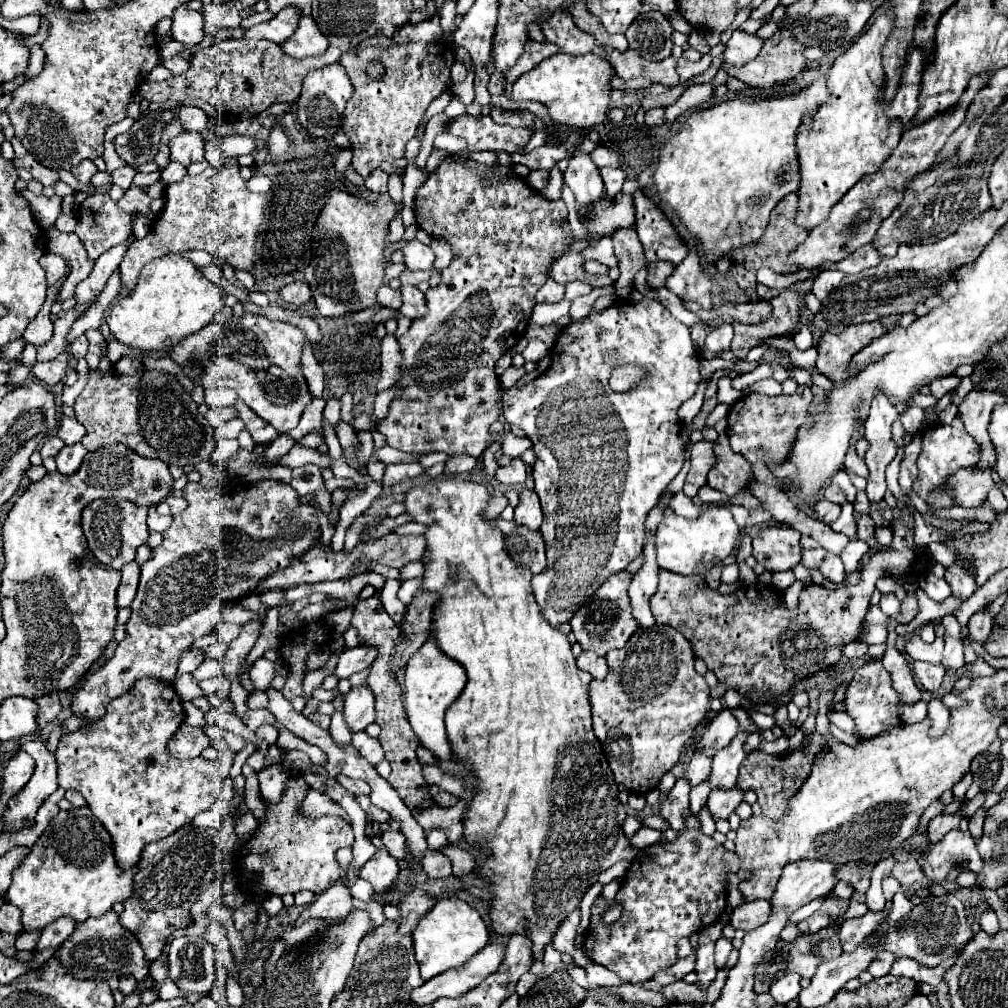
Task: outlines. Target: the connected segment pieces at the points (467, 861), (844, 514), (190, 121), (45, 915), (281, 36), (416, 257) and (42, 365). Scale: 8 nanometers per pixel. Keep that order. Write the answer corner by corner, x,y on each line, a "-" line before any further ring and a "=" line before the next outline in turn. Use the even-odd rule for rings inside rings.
449,844
449,846
445,846
445,848
439,848
439,852
445,854
445,856
451,860
451,864
453,864
453,874
459,876
459,878
465,876
465,874
469,874
469,872
473,872
473,870
477,868
475,856
473,856
469,850
457,846
457,844
=
845,502
845,504
841,506
841,516
831,524
831,528
833,528
835,532
843,532
843,534
849,536
849,538
855,536
857,526
855,526
855,520
853,520
853,504
=
181,106
177,110
177,120
181,122
181,126
189,132
201,132
207,126
207,116
203,110
193,108
193,106
=
87,806
71,808
51,818
43,836
33,844
31,854
13,870
13,882
5,898
21,910
21,924
25,930
43,930
59,916
69,914
75,922
83,922
89,916
105,914
115,902
125,902
133,892
131,884
135,874
137,866
129,870
121,870
117,866
117,860
113,856
113,840
103,824
93,816
93,812
=
287,6
279,14
275,14
273,20
269,20
265,24
251,26
249,30
243,30
243,38
245,40
253,40
253,38
271,40
275,44
283,44
295,32
299,16
301,16
301,12
297,8
=
419,240
405,244
403,256
409,270
429,270
433,266
433,250
=
61,352
55,360
51,362
37,362
33,366
33,376
43,382
45,386
55,386
57,382
61,382
67,374
67,366
69,366
69,360
67,360
67,354

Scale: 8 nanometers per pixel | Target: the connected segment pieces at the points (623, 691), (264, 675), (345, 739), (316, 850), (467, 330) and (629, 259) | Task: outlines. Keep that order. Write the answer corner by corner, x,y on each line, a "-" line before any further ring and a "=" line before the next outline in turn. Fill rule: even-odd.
653,626
649,630
639,628
629,638
625,648
611,650
607,654
607,664
607,678
591,682
593,730
603,746
615,782
625,784
633,794
645,794
647,790
655,788
661,776
677,764
683,744
705,718
711,700
709,686
693,668
693,650
689,650
689,642
667,626
=
259,658
251,668
249,668
249,676
255,684
257,690
267,690
271,686
271,680
273,680
273,674
275,674
275,666
273,662
269,662
267,658
=
335,712
335,714
333,714
329,732
339,747
345,748
350,745
352,735
347,724
343,722
343,714
341,714
341,712
=
289,774
281,802
265,802
265,820
247,840
247,854
239,856
239,870
247,876
247,884
251,890
255,890
259,882
259,886
263,886
263,890
271,896
297,894
301,890
321,894
345,874
345,870
335,860
335,852
343,846
353,844
351,824
339,816
323,816
313,822
301,818
297,814
297,806
301,804
307,790
309,784
301,774
-
265,852
269,854
269,862
263,858
=
447,158
435,172
429,174
429,178
425,180
425,184
419,188
417,192
417,200
415,200
415,218
417,218
417,226
421,230
425,230
427,234
435,236
435,238
443,238
451,244
451,250
453,250
453,260
451,264
441,272
441,282
433,288
429,288
425,292
425,304
427,304
427,314
423,318
417,318
413,320
411,328
407,330
407,334
401,336
399,340
399,348
401,348
401,354
403,354
403,362
401,362
401,376
397,380
397,388
399,388
399,394
393,398
393,402
389,404
389,414
387,418
377,426
377,430
387,438
387,444
391,448
397,448
401,452
407,452
407,454
429,454
429,452
445,452
449,456
459,456
459,454
469,454
473,458
479,458
483,452
485,452
485,444
489,442
487,440
487,430
493,422
497,422
503,414
503,404
501,404
501,382
497,378
497,374
493,374
495,370
495,362
507,352
511,350
525,334
525,328
529,324
529,318
531,318
531,312
533,312
533,306
537,304
535,300
535,294
537,290
549,280
549,270
551,270
551,264
563,256
567,252
567,248
573,244
575,240
575,234
565,234
561,230
561,224
567,220
567,208
565,208
565,202
563,200
557,200
557,202
549,202
545,198
539,198
541,194
537,190
533,190
529,184
521,182
519,178
513,178
509,182
503,182
503,184
489,184
487,180
475,176
475,174
469,174
469,170
465,170
467,166
467,160
463,158
=
619,230
613,236
613,246
621,270
621,278
615,282
615,288
617,288
617,296
625,298
629,296
629,282
633,280
637,270
645,266
645,252
641,248
639,238
631,230

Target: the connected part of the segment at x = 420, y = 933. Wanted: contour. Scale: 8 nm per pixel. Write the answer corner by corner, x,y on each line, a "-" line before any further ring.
459,898
439,900
413,930
413,948
415,958
421,968
421,978
433,978
451,968
463,966
471,956
475,956
489,942
489,930
481,914

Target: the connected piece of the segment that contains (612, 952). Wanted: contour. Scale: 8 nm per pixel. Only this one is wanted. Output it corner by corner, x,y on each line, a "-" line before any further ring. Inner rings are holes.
679,830
673,842
657,842
637,852
631,862
631,868
625,874
625,880
615,898
595,898
593,902
593,916
591,924
585,932
583,950
587,958
607,970
615,972
621,982
629,984
643,984
649,980
657,970
669,968
677,962
677,942
681,938
689,938
695,932
701,932
705,926
717,922
727,908
727,888
725,880
727,874
737,874
741,868
741,860
735,852
727,852
721,844
717,844
711,836
705,836
701,830
-
613,904
623,906
623,914
617,922
605,924
603,914

